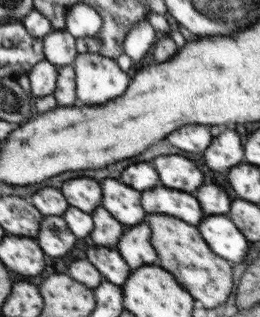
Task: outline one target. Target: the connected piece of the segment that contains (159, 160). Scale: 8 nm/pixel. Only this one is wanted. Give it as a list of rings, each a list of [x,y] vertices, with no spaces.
[[[168,155],[168,157],[156,157],[154,169],[158,169],[162,185],[170,189],[180,189],[186,193],[196,191],[204,183],[202,171],[192,165],[186,157],[180,155]]]

